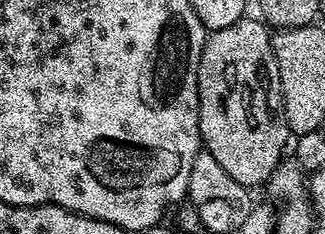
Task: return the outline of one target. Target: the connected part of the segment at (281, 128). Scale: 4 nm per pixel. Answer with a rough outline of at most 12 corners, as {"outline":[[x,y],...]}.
{"outline":[[243,17],[199,56],[204,149],[246,188],[282,165],[271,30]]}

